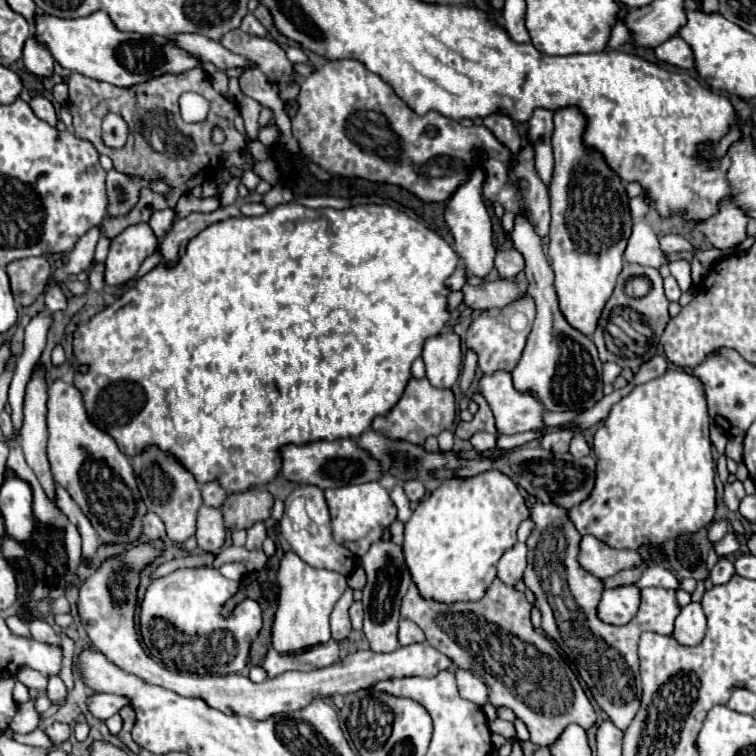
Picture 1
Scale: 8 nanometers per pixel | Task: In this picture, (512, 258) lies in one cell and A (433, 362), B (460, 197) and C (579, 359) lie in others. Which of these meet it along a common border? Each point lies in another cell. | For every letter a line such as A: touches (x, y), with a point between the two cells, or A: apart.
A: apart
B: touches (495, 256)
C: touches (521, 253)

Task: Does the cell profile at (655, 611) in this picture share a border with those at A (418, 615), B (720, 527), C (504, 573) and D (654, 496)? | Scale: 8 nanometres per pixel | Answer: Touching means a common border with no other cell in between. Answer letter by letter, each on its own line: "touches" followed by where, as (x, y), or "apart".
A: touches (560, 651)
B: apart
C: touches (526, 560)
D: touches (573, 524)

